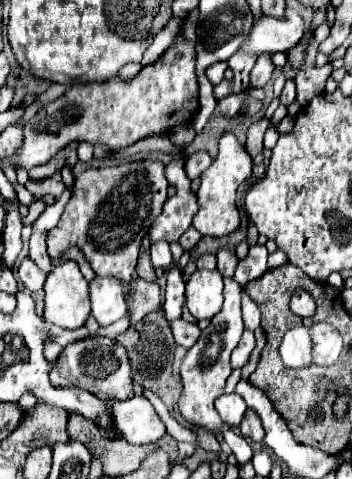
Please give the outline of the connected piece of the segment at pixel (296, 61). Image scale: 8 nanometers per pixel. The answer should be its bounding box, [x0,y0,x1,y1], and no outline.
[289,44,307,68]

